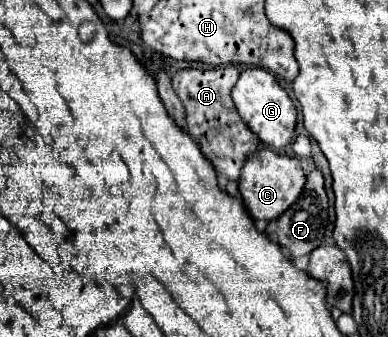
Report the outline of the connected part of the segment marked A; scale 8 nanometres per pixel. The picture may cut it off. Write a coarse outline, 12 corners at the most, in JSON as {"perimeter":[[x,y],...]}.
{"perimeter":[[239,67],[173,75],[187,133],[219,175],[237,181],[257,137],[231,89]]}

